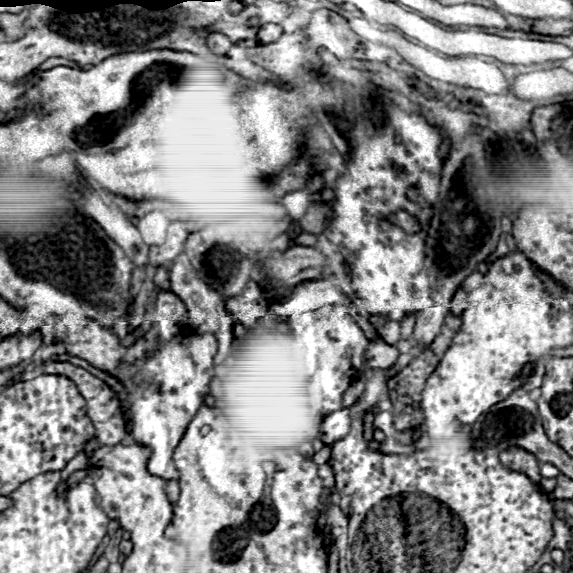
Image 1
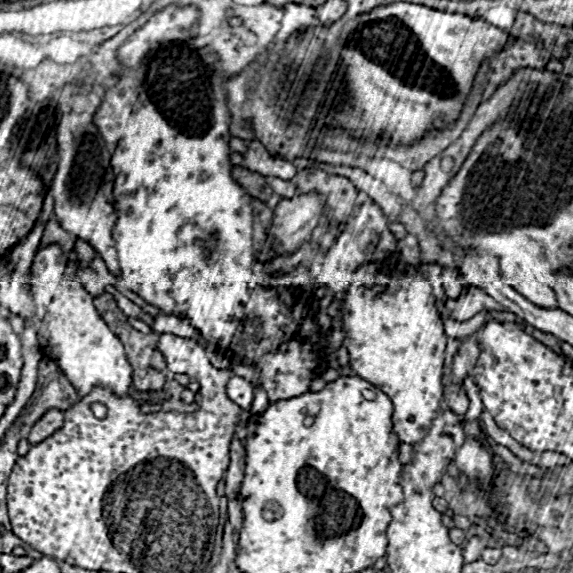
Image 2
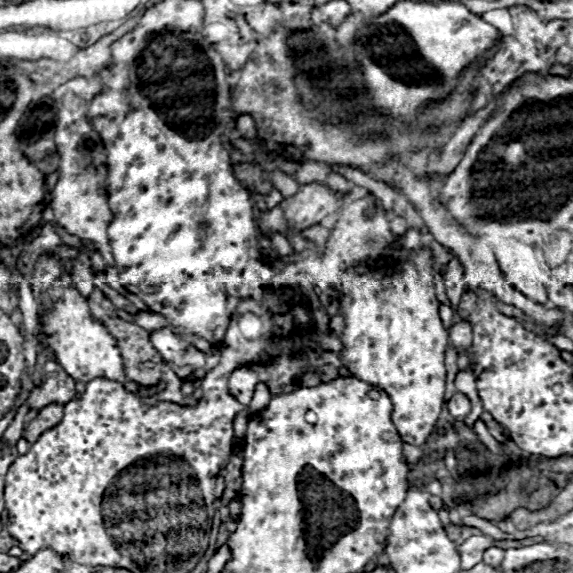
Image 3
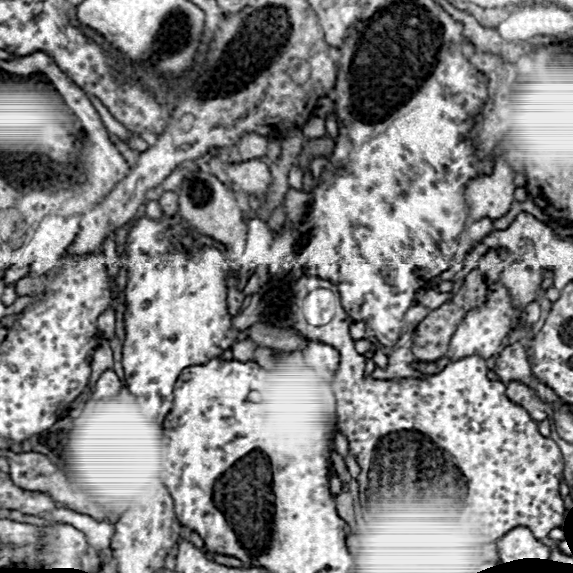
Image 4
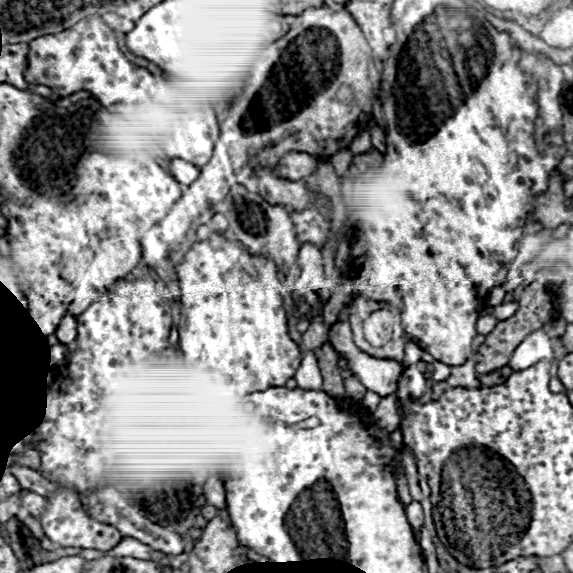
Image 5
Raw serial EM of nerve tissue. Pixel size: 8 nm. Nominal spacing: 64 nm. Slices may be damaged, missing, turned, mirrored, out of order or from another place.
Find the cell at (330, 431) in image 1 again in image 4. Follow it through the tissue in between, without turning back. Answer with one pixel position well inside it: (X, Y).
(322, 358)

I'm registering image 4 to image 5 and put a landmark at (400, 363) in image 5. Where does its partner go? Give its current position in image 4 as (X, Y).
(340, 343)

